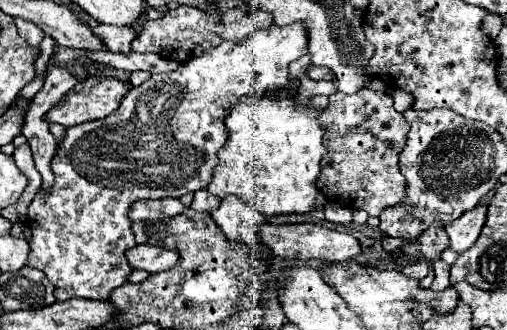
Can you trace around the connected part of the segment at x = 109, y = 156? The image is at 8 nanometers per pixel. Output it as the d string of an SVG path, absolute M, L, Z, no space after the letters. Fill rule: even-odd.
M294 22L282 28L272 24L240 42L224 40L170 74L152 74L148 82L130 88L122 98L120 108L110 116L68 128L66 138L58 144L56 158L52 160L52 172L56 174L52 198L40 198L36 194L28 206L32 244L26 264L48 276L54 284L56 300L108 300L110 292L122 286L132 272L124 258L124 250L136 246L130 230L132 222L128 220L130 204L140 198L180 198L182 194L206 188L212 178L212 168L218 162L216 152L226 142L224 118L236 106L238 98L260 98L272 86L284 86L288 80L288 64L304 54L308 54L308 30L304 22Z

